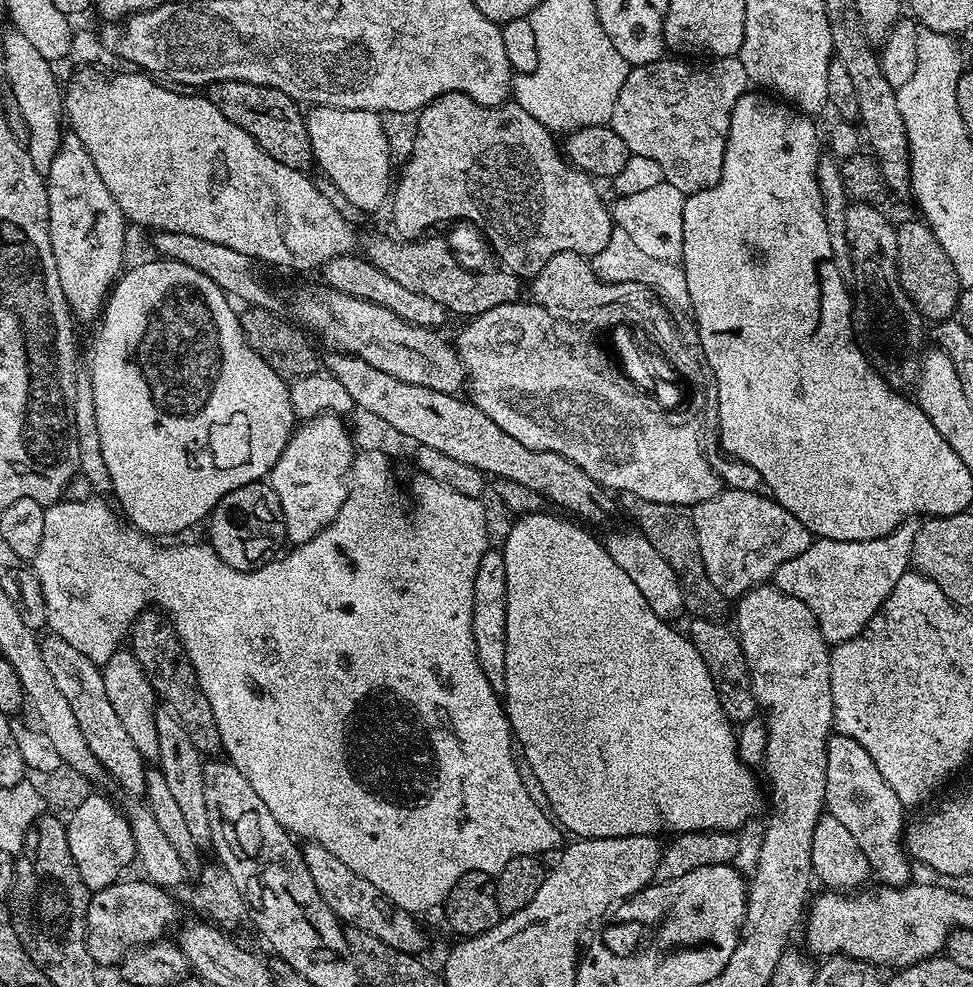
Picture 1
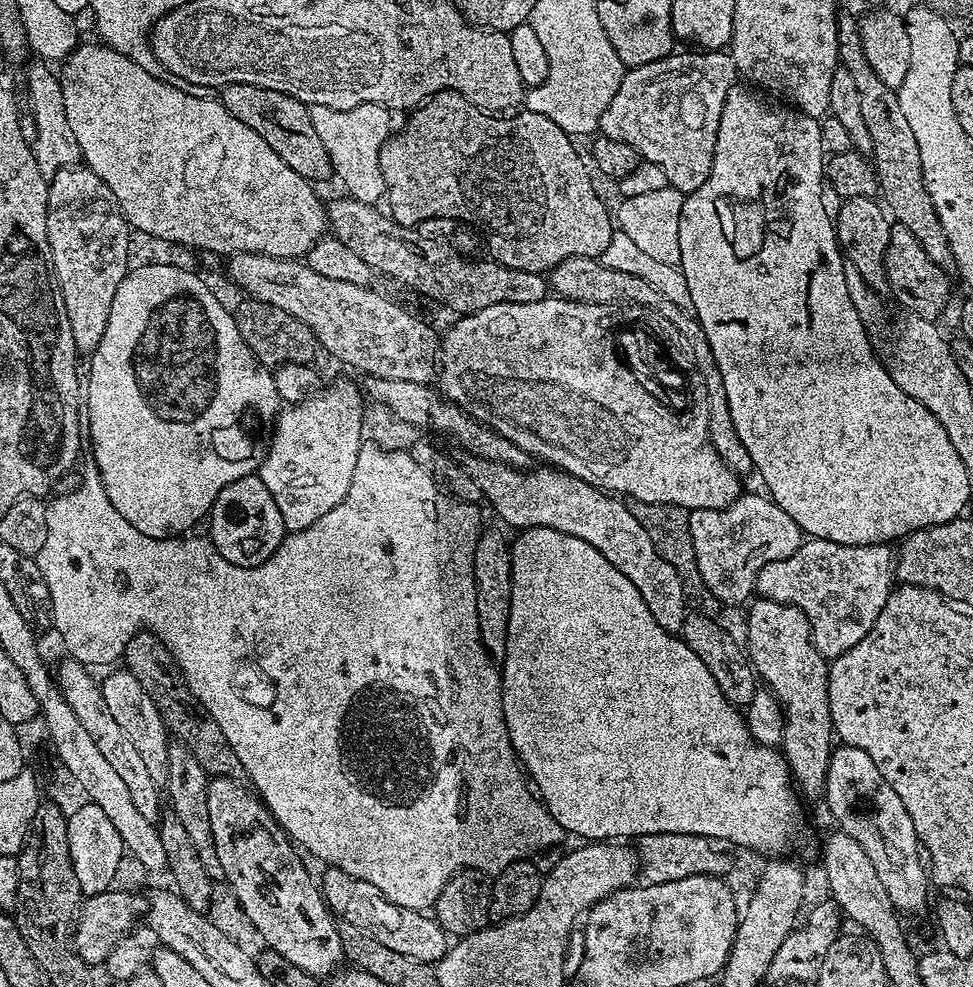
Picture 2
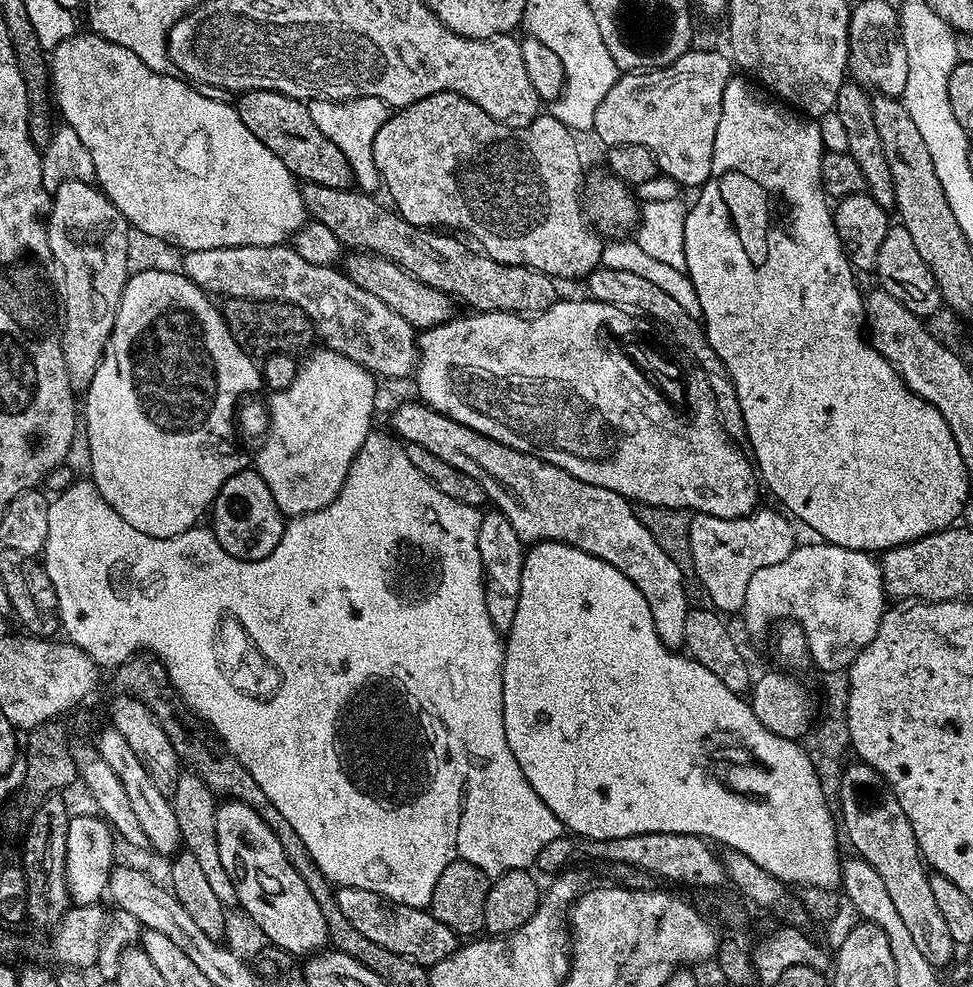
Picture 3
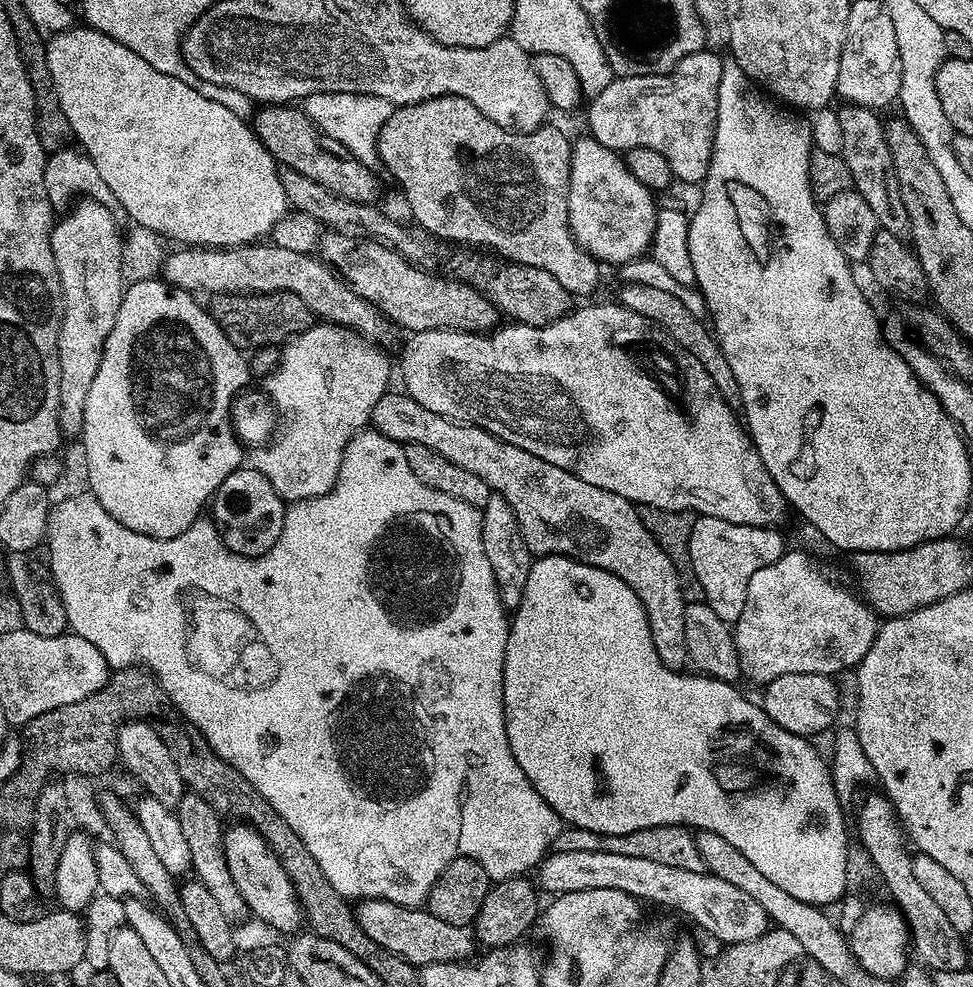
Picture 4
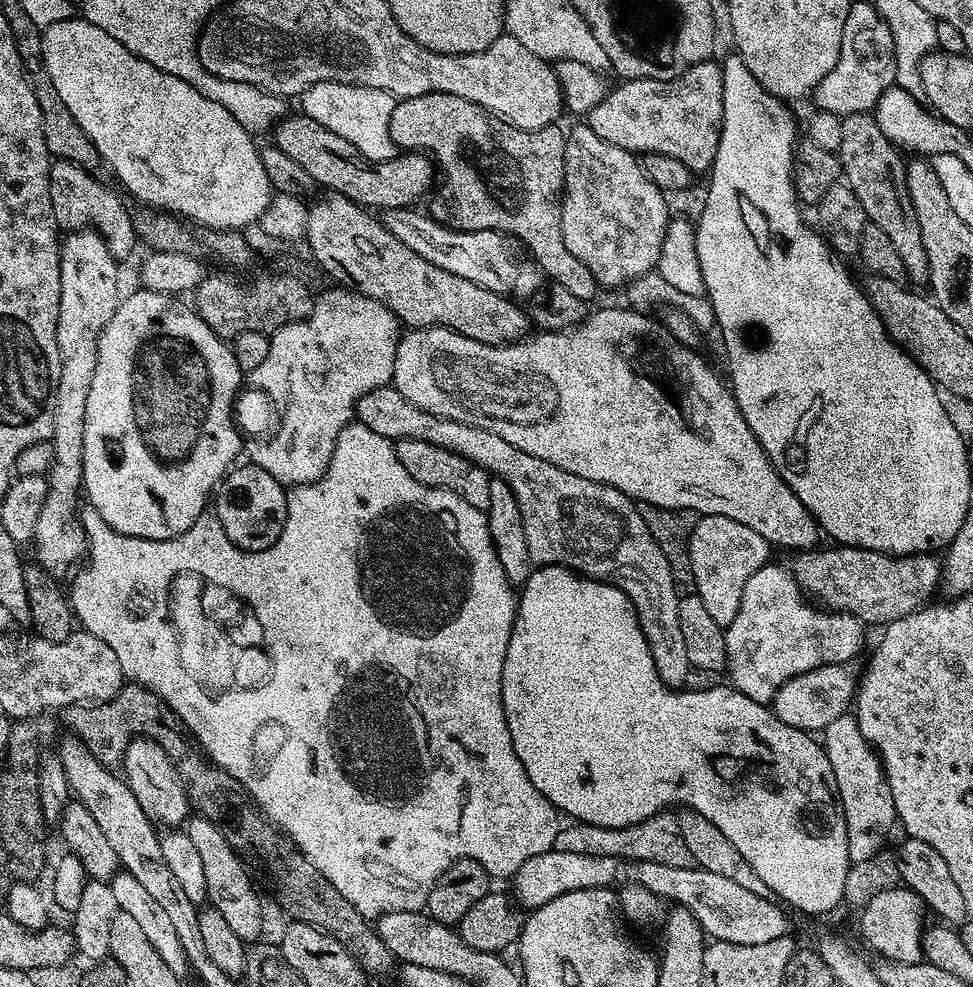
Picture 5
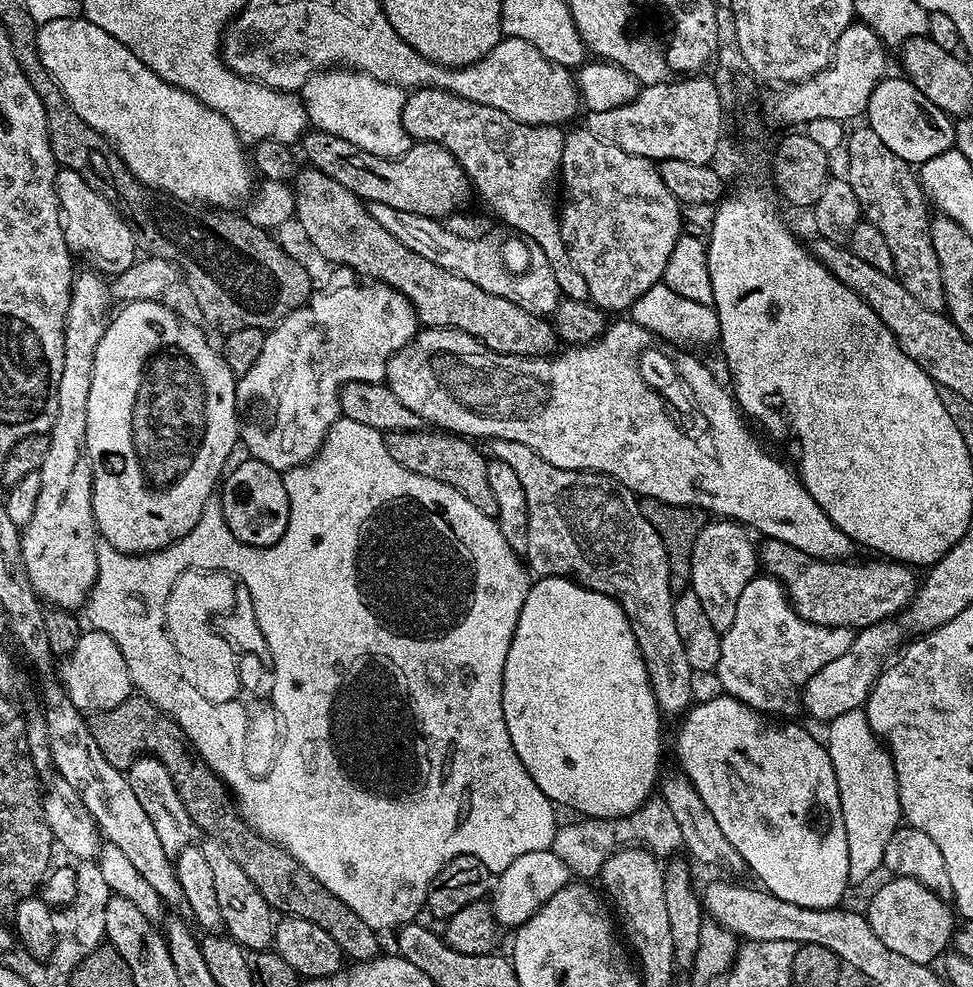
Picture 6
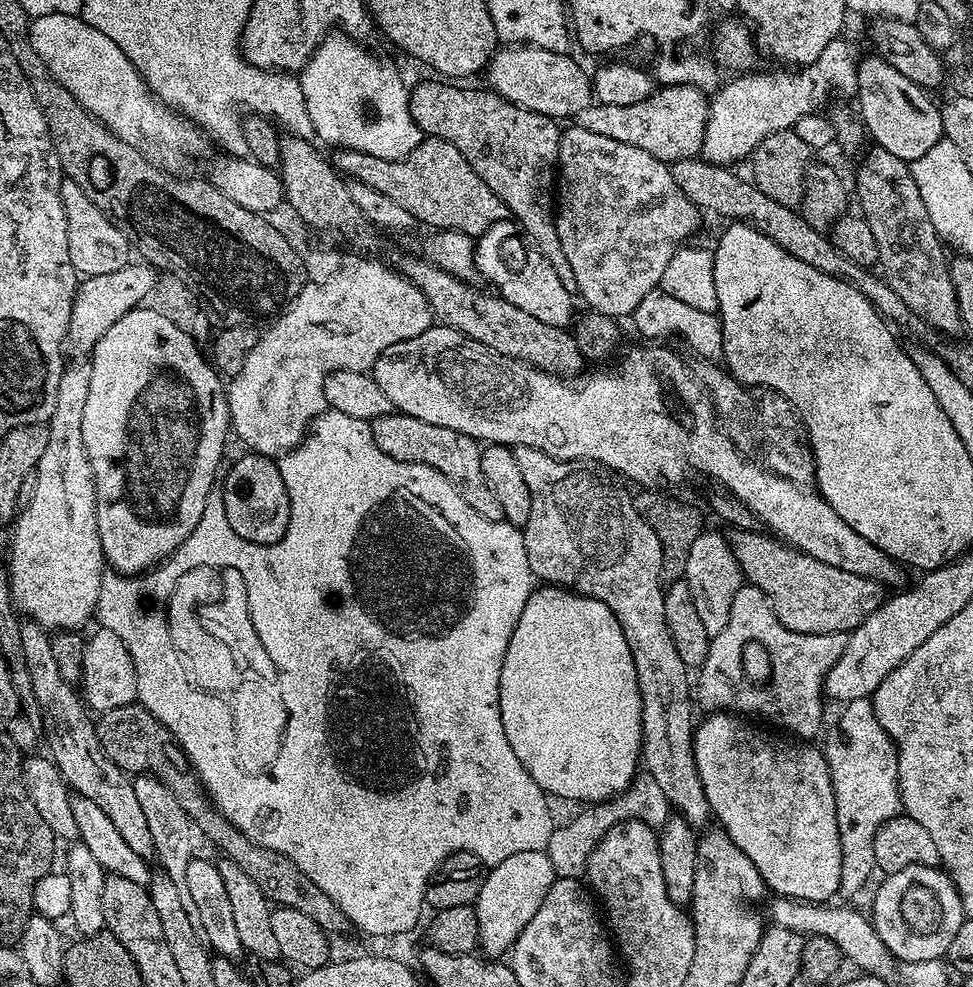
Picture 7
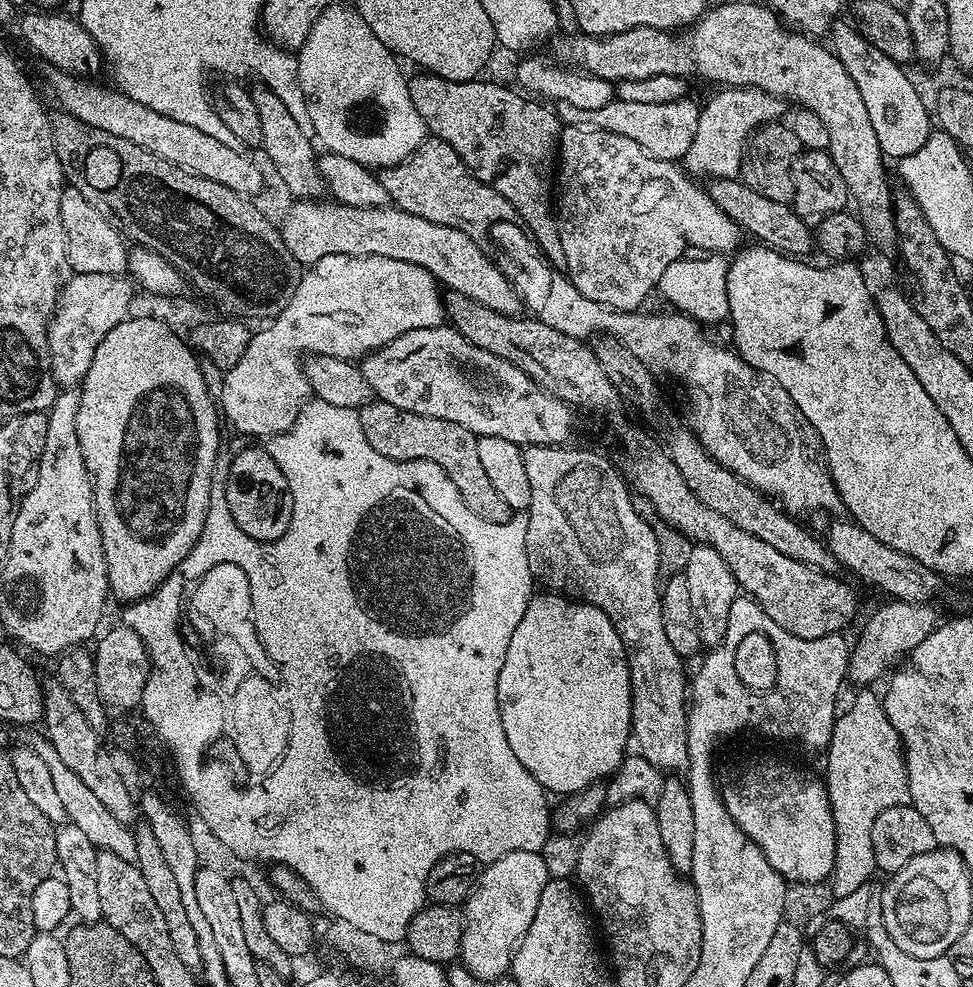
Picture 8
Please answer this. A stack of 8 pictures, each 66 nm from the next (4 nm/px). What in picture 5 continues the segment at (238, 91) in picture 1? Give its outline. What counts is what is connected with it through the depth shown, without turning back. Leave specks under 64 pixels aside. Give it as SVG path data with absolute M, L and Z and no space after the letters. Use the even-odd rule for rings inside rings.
M303 114L285 116L283 121L276 125L275 136L275 148L282 150L282 154L286 154L286 158L298 162L298 166L302 166L302 170L306 170L306 174L310 174L312 181L321 189L342 194L369 210L413 207L417 203L415 200L422 199L424 195L427 197L433 191L438 180L438 168L431 155L409 151L407 154L398 154L392 160L377 160L375 162L365 160L359 154L354 155L352 144L346 142L346 138L334 134L334 130L326 130L326 126L318 126L318 122L314 122L314 118Z

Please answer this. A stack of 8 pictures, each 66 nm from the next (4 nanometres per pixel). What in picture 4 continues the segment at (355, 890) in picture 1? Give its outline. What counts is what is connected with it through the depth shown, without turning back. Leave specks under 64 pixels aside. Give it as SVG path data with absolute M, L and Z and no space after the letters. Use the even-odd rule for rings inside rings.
M366 900L357 903L354 911L360 928L366 930L366 935L374 938L378 946L386 946L386 950L406 958L417 966L431 964L434 960L464 962L473 955L471 952L474 936L468 928L450 926L450 922L434 918L434 914L423 907L407 908L389 900Z

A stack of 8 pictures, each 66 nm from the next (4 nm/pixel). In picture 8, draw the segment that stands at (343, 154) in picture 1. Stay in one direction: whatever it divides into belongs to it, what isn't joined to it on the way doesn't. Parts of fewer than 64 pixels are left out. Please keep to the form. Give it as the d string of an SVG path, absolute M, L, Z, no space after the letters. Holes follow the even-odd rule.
M332 2L316 13L310 34L306 34L306 42L296 56L298 78L306 98L306 110L310 110L310 122L314 122L315 139L319 143L321 140L327 151L342 154L342 158L350 158L373 170L383 170L401 164L407 156L414 154L429 131L422 122L422 114L414 110L408 93L409 77L400 69L401 61L374 38L374 30L370 30L360 13L344 4Z

